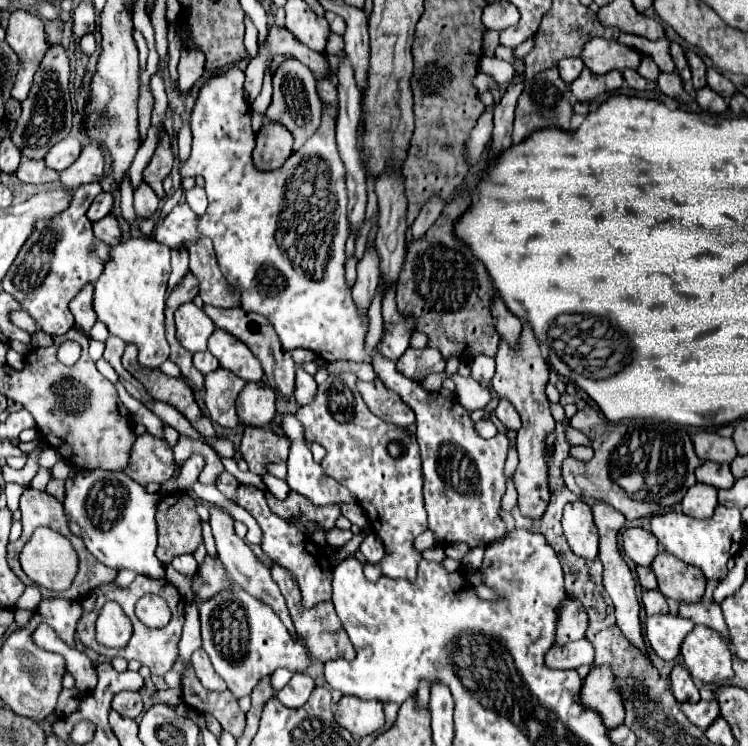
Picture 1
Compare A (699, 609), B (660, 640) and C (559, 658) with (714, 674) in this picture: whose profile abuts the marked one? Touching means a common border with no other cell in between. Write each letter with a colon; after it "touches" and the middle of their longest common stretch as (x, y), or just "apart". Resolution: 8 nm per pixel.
A: touches (715, 631)
B: touches (683, 640)
C: apart

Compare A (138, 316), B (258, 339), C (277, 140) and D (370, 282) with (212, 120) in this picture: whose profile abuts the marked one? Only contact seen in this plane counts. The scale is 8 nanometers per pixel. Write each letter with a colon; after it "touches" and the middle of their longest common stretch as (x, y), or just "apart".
A: touches (162, 243)
B: touches (269, 323)
C: touches (264, 169)
D: touches (356, 302)

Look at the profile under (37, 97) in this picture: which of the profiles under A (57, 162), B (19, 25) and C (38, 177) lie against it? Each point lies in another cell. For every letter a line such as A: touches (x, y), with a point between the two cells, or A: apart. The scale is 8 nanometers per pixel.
A: touches (54, 145)
B: touches (34, 73)
C: touches (32, 158)

